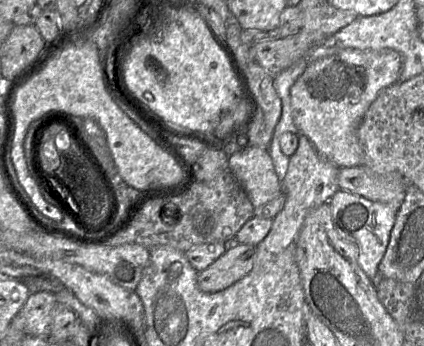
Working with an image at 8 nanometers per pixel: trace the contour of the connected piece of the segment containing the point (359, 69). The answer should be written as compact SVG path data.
M348 48L333 56L310 62L291 88L292 116L296 127L324 158L339 168L363 166L365 153L358 141L358 128L378 95L398 82L402 65L401 55L391 49L362 51Z

